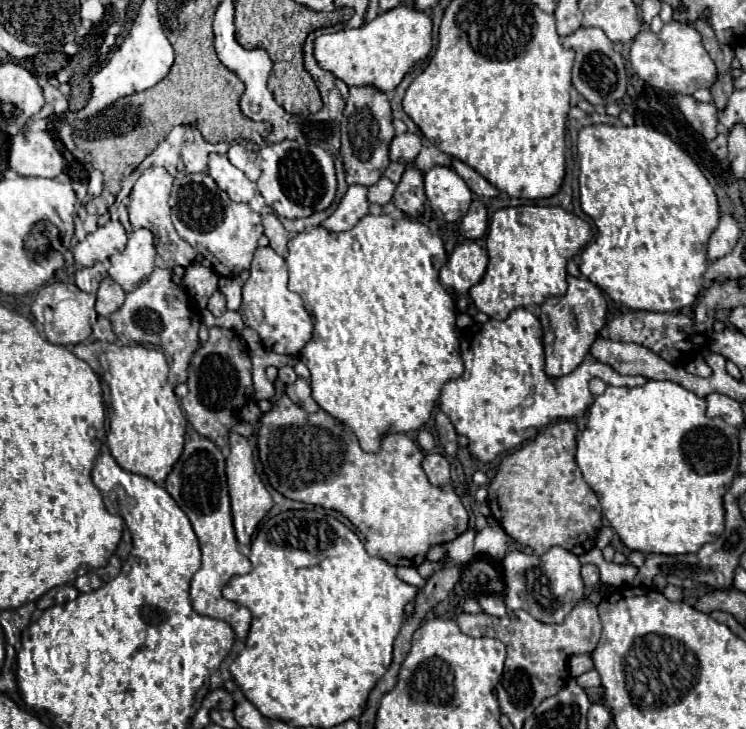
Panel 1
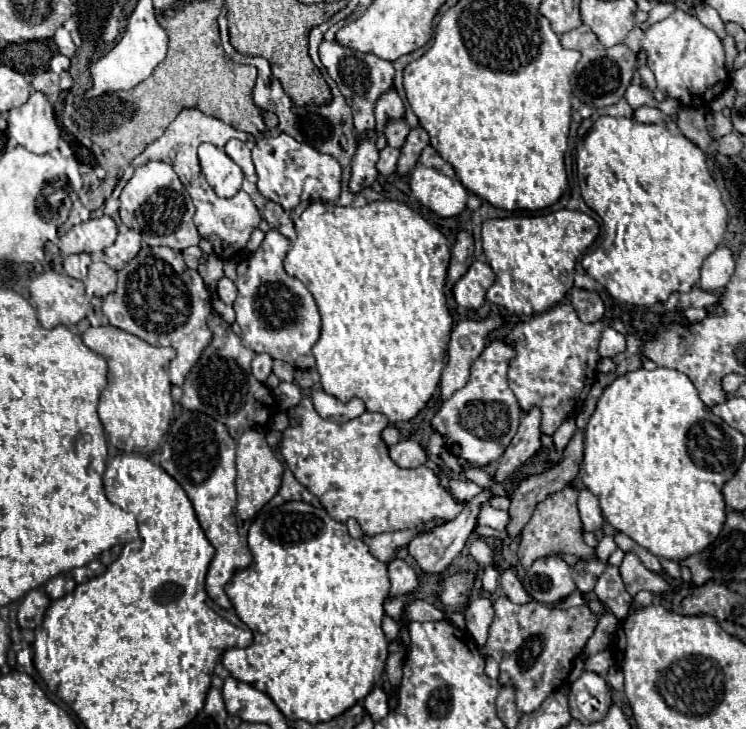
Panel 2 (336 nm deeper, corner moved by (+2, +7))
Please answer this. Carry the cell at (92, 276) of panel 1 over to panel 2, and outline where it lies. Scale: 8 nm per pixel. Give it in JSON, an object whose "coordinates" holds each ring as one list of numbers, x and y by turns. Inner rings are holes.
{"coordinates":[[72,254,72,256,66,256,64,258,64,270,66,270,68,276,78,278,78,280,84,280,90,262,92,262,90,260,90,254]]}

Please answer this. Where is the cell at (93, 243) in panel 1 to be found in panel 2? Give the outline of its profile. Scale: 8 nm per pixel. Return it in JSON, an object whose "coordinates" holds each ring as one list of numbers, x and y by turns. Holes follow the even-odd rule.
{"coordinates":[[110,216,90,218,82,222,59,237,59,242,54,242,64,256,68,254,92,254,100,252,106,246,112,246,116,240,116,224]]}

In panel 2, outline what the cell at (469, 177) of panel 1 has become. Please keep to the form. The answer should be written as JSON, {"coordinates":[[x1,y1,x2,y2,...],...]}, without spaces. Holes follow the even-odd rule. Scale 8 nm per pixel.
{"coordinates":[[426,146,426,148,422,150,422,154,420,154,420,160,418,160,418,162,420,162,420,164,424,164,424,166,432,166,432,168,440,170,442,174,450,176,450,178,454,178,454,176,456,176,454,168,452,168,448,162,444,162,444,160,440,158,440,154,438,154,432,146]]}

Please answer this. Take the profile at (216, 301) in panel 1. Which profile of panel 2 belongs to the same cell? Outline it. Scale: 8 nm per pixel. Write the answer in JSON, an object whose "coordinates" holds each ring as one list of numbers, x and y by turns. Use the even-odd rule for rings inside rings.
{"coordinates":[[226,276,220,278,220,282,218,282,218,296,220,296,220,300,224,304,232,304,236,300,236,286,234,286,234,282,230,278,226,278]]}

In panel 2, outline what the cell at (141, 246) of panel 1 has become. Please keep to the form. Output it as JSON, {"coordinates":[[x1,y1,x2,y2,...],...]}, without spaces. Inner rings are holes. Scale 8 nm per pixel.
{"coordinates":[[120,222,118,224,118,238,116,242,104,250,104,262,108,266,112,266,114,270,124,268,140,250,142,246,142,238,138,232,130,230]]}

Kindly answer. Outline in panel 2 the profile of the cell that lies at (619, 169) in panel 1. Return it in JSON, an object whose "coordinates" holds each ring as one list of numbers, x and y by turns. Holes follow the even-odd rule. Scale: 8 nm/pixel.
{"coordinates":[[600,116,581,143,576,166,582,198,604,222,604,242,582,258,584,270,602,282,612,298,634,306,666,302,672,292,688,292,696,286,702,262,720,246,728,224,726,206,708,172,704,152,682,136,675,122,640,124,612,116],[606,272,612,274,612,280,604,280]]}

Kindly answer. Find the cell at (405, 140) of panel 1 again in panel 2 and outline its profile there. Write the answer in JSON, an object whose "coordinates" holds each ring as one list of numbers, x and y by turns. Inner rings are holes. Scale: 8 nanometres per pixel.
{"coordinates":[[394,88,386,90,386,94,382,94,376,102,376,132,378,132,378,142,376,146,382,150,386,146,386,138,382,134,382,128,386,126,388,120,394,118,402,118,404,116,404,104,398,96,398,92]]}

